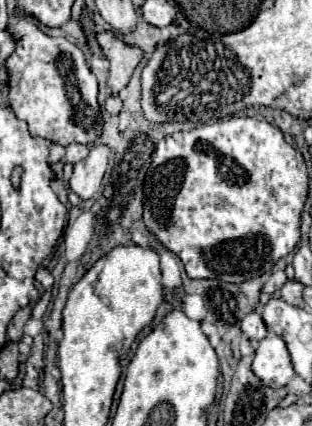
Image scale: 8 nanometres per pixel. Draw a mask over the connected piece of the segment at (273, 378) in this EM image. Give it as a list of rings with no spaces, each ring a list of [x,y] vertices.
[[[271,333],[259,343],[251,369],[261,379],[263,385],[273,389],[285,387],[295,375],[285,341]]]

